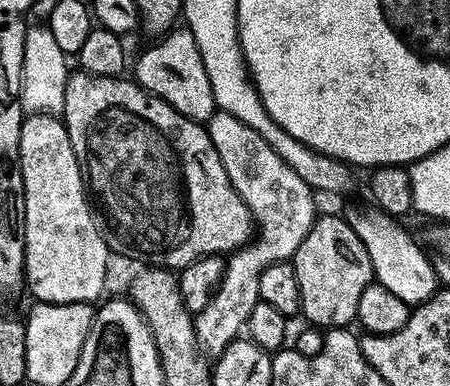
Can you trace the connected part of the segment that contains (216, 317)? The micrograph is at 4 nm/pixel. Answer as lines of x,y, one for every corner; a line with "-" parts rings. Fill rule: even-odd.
216,112
207,123
211,143
215,143
215,151
219,151
219,159
223,159
223,167
227,167
227,175
239,191
243,203
253,213
253,220
259,230
259,240
250,243
244,249
238,249
228,258
225,266
225,278
221,290
207,307
207,311
196,314
197,341
201,344
201,352
206,358
222,357
232,341
238,340
246,332
255,307
261,304
259,295
259,279
267,267
284,261
292,262
293,257
303,247
303,239
311,235
311,227
316,223
319,210
315,190
263,139
263,135
251,131
251,127
239,123
235,115

